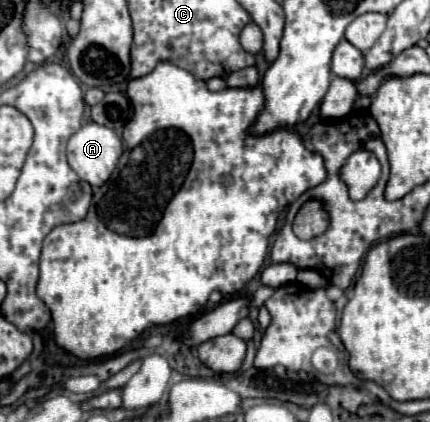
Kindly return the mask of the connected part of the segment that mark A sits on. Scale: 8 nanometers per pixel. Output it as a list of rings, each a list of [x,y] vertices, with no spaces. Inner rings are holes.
[[[85,123],[67,145],[67,159],[73,171],[91,185],[103,185],[119,163],[123,143],[117,133],[97,123]]]

